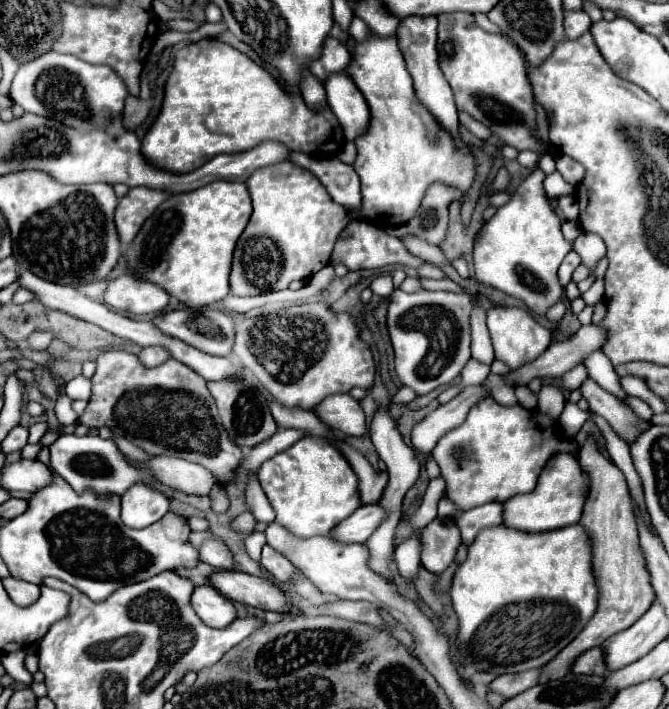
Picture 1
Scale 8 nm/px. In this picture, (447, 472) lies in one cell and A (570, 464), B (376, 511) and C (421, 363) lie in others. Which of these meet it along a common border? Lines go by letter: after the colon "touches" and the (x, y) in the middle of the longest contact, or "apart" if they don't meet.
A: touches (537, 480)
B: apart
C: apart

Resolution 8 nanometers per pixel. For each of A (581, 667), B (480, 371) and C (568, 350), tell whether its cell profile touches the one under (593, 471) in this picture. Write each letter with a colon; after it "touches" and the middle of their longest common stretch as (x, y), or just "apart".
A: touches (579, 656)
B: apart
C: apart

